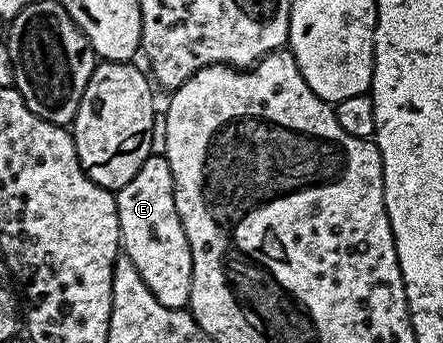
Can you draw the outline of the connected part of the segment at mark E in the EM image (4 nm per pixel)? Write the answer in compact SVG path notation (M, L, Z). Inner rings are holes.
M152 155L141 163L137 175L125 183L115 193L115 202L119 212L119 240L122 252L137 267L141 279L153 291L157 303L165 303L170 309L187 309L191 300L191 276L193 275L193 263L189 251L189 239L185 239L185 231L181 219L177 215L175 206L175 192L173 191L173 171L169 171L169 163L166 156Z

